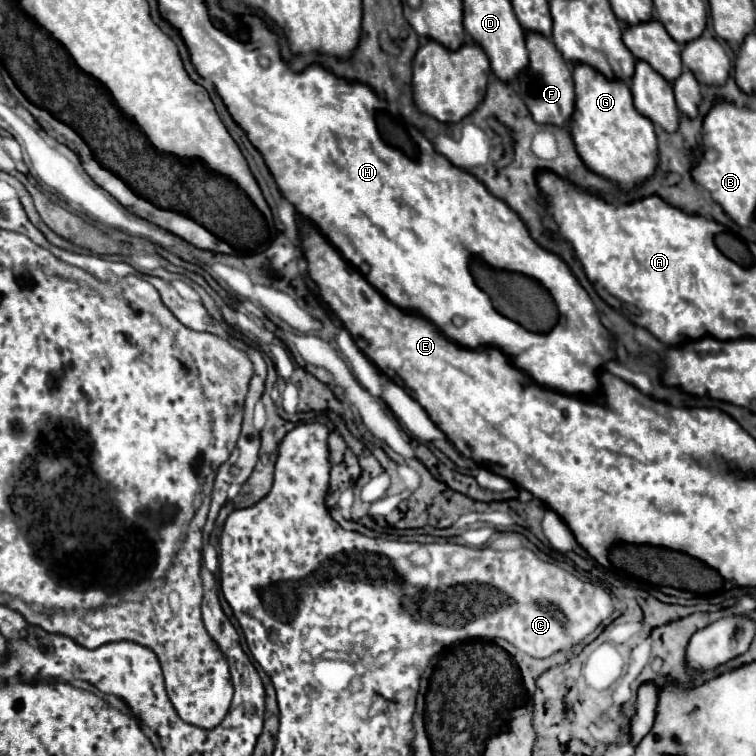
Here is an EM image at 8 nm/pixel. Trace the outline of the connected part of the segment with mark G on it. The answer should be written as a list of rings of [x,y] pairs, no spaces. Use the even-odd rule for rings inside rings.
[[[575,64],[573,80],[575,80],[577,100],[575,100],[575,112],[569,120],[569,128],[571,128],[571,136],[573,136],[573,142],[575,142],[575,148],[581,160],[589,166],[589,170],[609,180],[615,180],[625,190],[643,182],[647,176],[653,174],[657,166],[657,138],[655,138],[653,122],[645,118],[643,114],[639,114],[637,108],[633,106],[629,86],[621,80],[605,78],[599,70],[595,70],[589,64]]]

